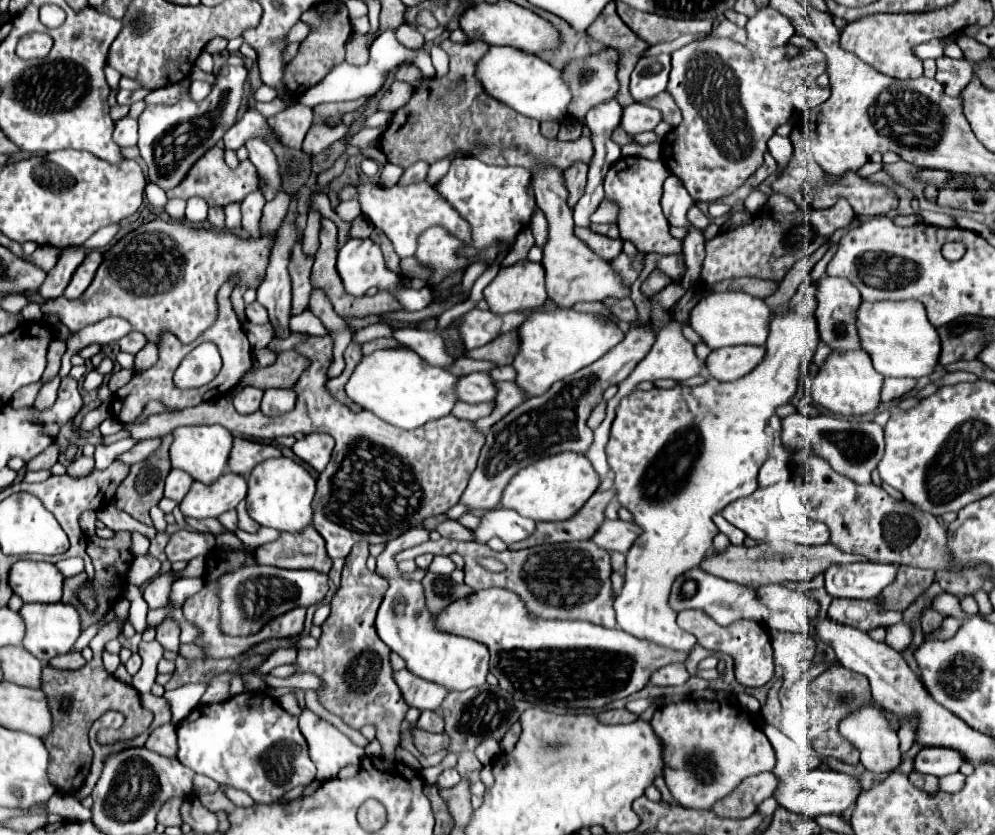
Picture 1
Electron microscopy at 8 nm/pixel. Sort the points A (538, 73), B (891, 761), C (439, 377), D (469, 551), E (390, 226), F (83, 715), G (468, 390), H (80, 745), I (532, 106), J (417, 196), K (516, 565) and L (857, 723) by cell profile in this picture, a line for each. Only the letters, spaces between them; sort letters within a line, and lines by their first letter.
A I
B L
C
D K
E J
F H
G

